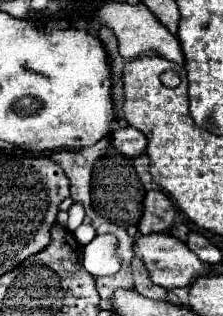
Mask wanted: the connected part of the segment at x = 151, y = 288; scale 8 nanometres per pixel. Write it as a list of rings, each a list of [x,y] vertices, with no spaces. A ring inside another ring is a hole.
[[[134,258],[132,274],[134,274],[134,288],[136,288],[136,292],[140,292],[140,294],[144,294],[148,298],[154,298],[154,300],[168,300],[168,290],[166,288],[160,288],[160,286],[148,282],[148,272],[140,264],[140,258]]]

